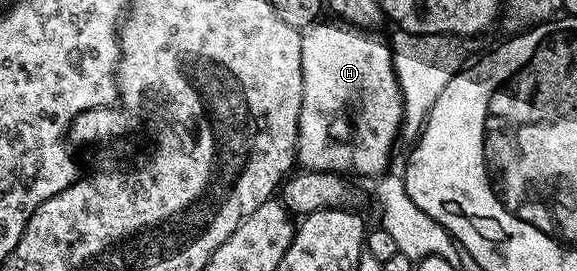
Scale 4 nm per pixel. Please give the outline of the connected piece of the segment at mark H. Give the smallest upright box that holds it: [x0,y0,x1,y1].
[296,21,402,177]

